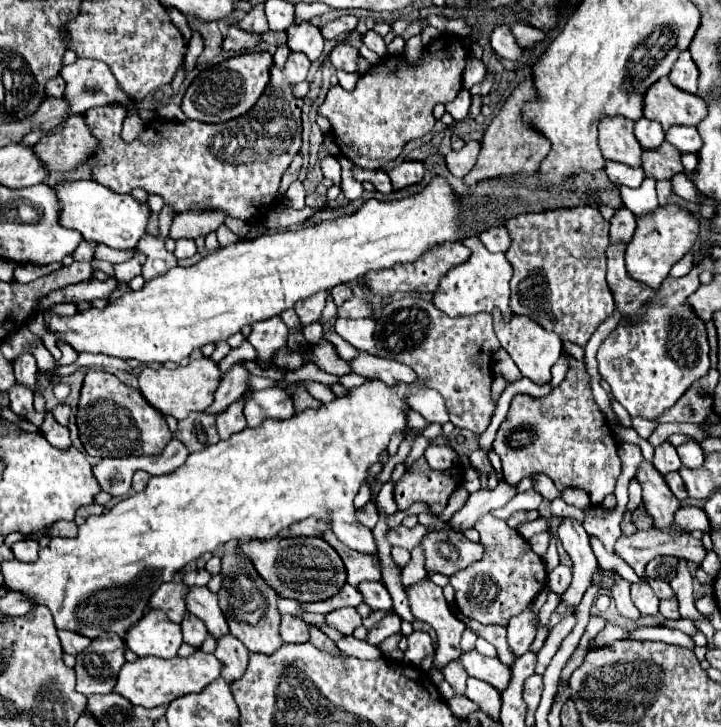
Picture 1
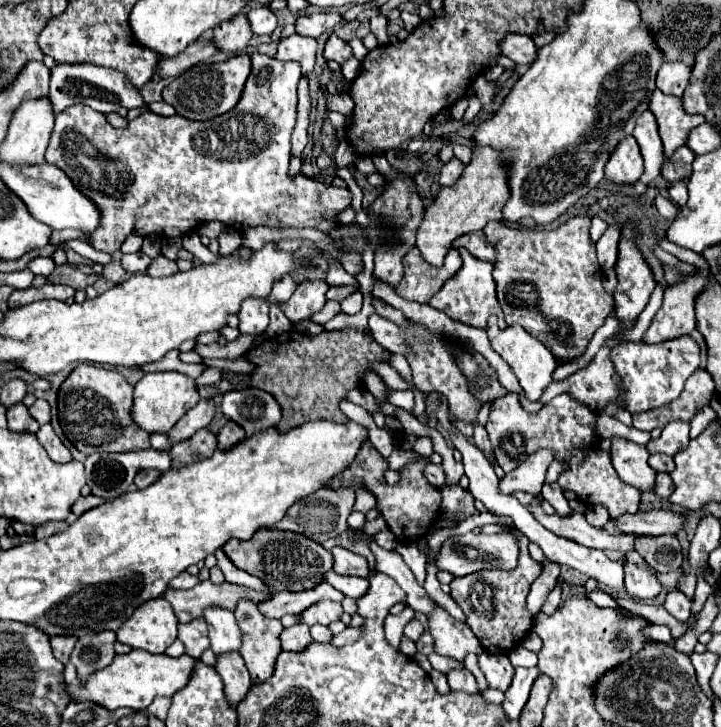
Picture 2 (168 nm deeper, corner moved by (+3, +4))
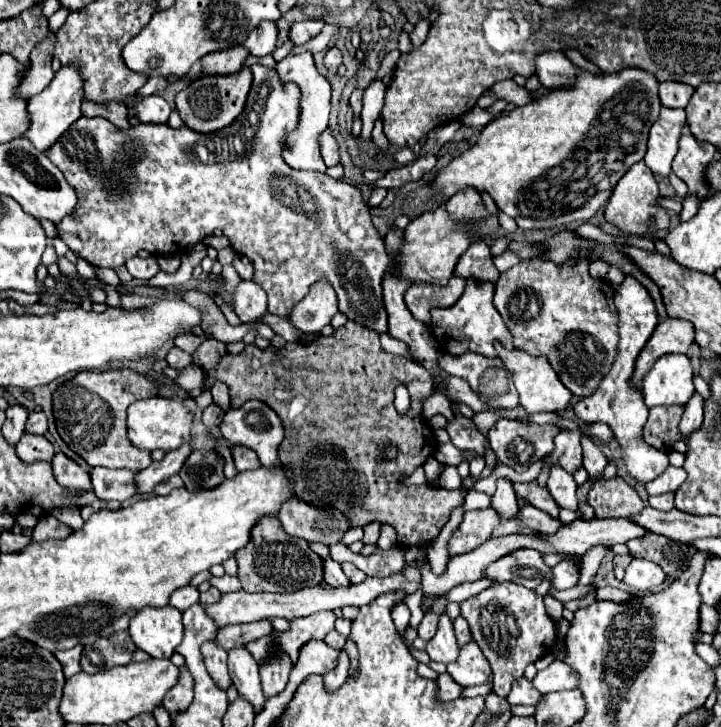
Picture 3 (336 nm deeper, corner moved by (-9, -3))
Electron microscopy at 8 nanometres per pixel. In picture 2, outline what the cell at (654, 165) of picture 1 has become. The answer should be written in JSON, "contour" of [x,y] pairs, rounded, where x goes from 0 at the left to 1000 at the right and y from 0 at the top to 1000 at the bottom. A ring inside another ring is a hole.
{"contour":[[[946,202],[946,219],[921,219],[918,224],[918,243],[929,252],[938,252],[949,243],[957,243],[963,210],[954,202]]]}

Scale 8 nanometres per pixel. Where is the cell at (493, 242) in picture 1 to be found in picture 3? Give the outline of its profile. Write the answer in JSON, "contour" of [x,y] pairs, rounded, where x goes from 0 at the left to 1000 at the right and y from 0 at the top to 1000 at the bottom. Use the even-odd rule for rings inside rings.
{"contour":[[[666,330],[652,336],[652,341],[638,352],[632,369],[630,369],[630,380],[641,380],[641,382],[657,382],[663,388],[688,388],[693,374],[688,371],[685,360],[682,360],[682,349],[680,341]]]}

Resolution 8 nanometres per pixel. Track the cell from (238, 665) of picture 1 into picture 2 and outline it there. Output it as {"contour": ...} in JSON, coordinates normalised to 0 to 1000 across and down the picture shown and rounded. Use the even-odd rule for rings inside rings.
{"contour":[[[319,895],[300,904],[297,920],[305,926],[311,937],[311,953],[322,972],[327,972],[347,942],[347,926],[338,915],[338,906],[333,904],[333,895]]]}

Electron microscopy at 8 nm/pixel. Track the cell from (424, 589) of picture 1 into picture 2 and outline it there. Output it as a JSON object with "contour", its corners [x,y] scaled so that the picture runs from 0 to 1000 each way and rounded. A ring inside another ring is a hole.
{"contour":[[[602,832],[599,843],[594,846],[596,873],[602,876],[602,895],[619,904],[630,904],[635,909],[644,906],[649,898],[669,898],[666,882],[660,882],[660,873],[655,865],[649,865],[646,857],[632,854],[624,849],[610,832]]]}

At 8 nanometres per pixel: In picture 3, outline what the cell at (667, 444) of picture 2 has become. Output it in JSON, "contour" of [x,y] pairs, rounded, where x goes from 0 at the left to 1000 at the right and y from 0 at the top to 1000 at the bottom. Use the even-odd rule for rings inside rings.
{"contour":[[[968,539],[960,542],[960,547],[954,550],[954,556],[949,558],[949,569],[946,569],[946,578],[943,578],[943,591],[946,597],[957,597],[963,594],[965,589],[971,589],[971,580],[974,580],[974,545]]]}

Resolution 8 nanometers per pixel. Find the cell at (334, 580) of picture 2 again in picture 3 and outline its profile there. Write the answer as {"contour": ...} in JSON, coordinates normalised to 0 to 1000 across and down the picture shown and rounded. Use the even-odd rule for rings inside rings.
{"contour":[[[447,768],[447,781],[449,781],[449,801],[458,806],[472,806],[472,803],[485,803],[483,795],[477,792],[474,781],[469,773],[460,768]]]}

